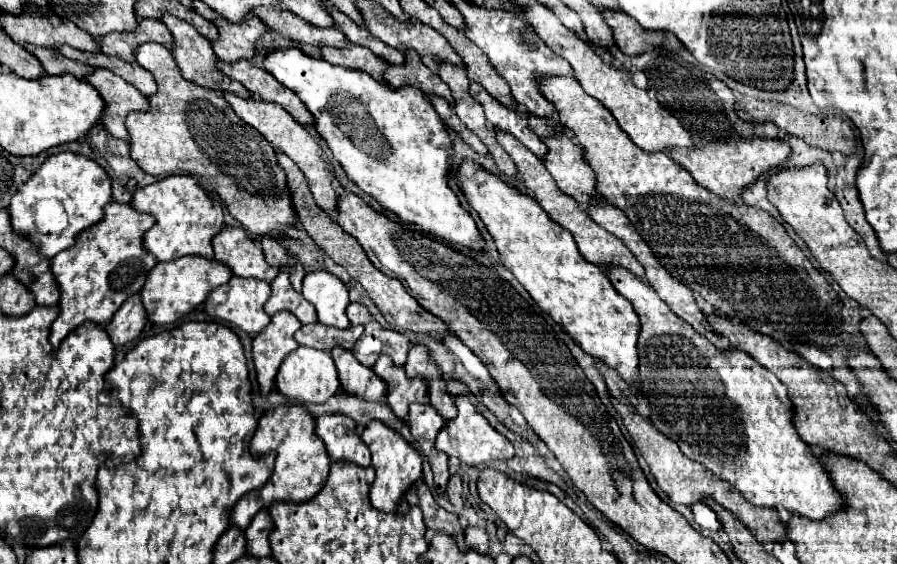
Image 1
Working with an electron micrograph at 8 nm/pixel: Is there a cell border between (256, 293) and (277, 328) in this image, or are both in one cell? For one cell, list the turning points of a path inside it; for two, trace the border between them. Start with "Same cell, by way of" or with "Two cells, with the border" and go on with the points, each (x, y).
Two cells, with the border (253, 337), (269, 324), (271, 317)

